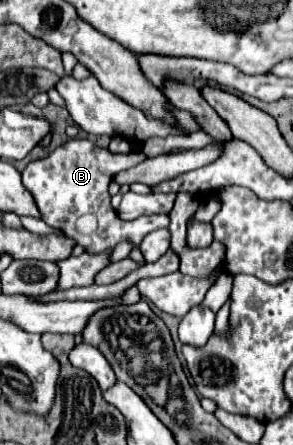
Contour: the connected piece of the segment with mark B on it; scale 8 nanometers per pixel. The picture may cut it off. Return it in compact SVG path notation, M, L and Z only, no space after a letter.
M73 138L55 148L47 158L27 164L23 170L23 186L33 194L41 220L51 228L57 228L75 238L77 244L87 248L87 252L95 254L113 248L121 240L131 240L135 246L139 246L139 240L143 240L147 232L155 228L167 228L169 216L143 215L132 221L124 221L113 210L107 188L117 172L141 164L145 158L147 156L141 150L131 154L111 154L109 150L95 146L91 140Z

